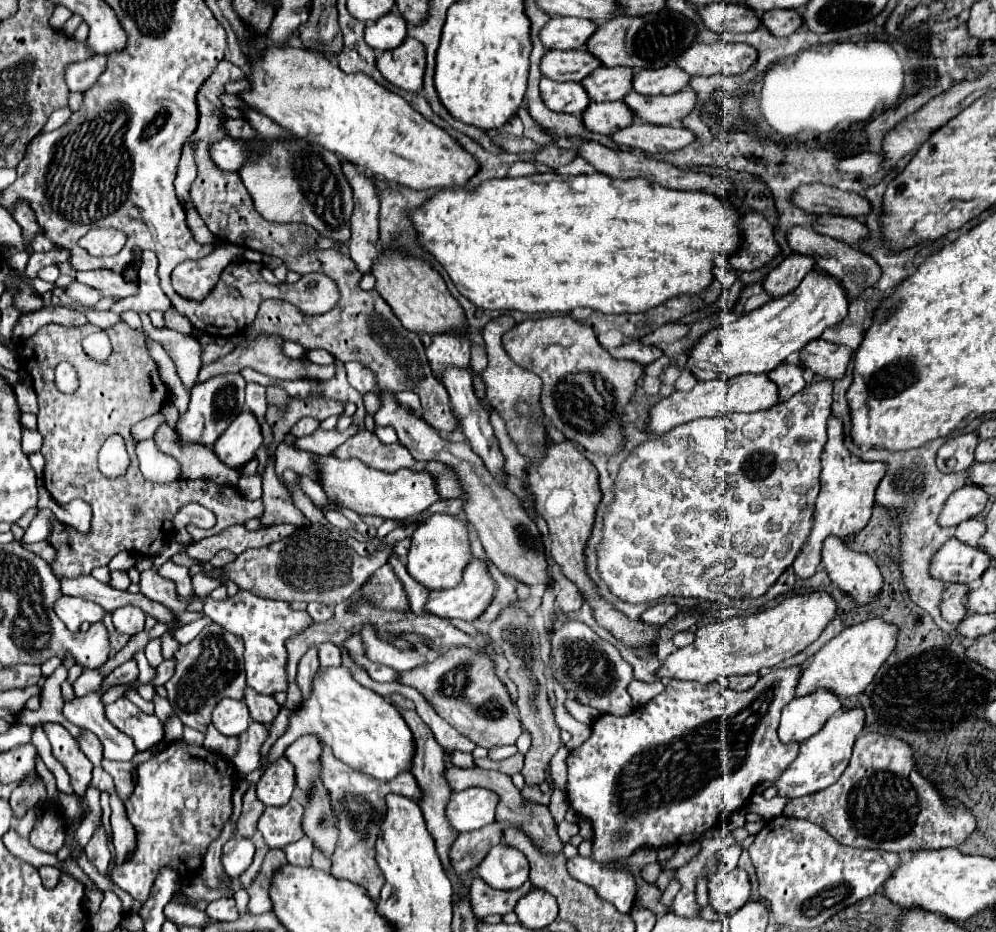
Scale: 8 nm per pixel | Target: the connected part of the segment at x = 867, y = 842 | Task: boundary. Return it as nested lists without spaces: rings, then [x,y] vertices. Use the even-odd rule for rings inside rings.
[[[860,733],[854,743],[854,753],[850,759],[850,765],[842,773],[842,777],[828,789],[818,791],[808,797],[790,799],[784,807],[786,817],[802,817],[816,825],[820,825],[824,831],[834,835],[838,843],[850,845],[850,847],[864,847],[864,849],[884,849],[884,851],[914,851],[914,849],[946,849],[946,847],[958,847],[976,825],[974,815],[960,803],[944,799],[936,787],[926,781],[916,769],[914,769],[914,757],[912,749],[896,739],[886,737],[880,733]]]

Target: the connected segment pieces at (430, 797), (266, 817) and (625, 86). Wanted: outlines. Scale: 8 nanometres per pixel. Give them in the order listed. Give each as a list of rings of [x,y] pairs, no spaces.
[[[400,709],[400,715],[404,717],[404,721],[408,723],[410,731],[414,733],[414,777],[422,789],[422,801],[420,801],[420,809],[424,813],[424,819],[426,819],[426,825],[428,825],[428,831],[432,833],[434,841],[436,841],[436,851],[444,863],[444,867],[450,869],[450,861],[448,861],[448,849],[450,845],[454,843],[454,839],[458,837],[458,833],[454,833],[454,829],[450,827],[450,823],[446,821],[446,803],[450,799],[450,789],[446,785],[446,779],[442,777],[442,769],[444,769],[444,749],[436,743],[430,727],[416,715],[416,711],[408,711],[408,709]]]
[[[290,799],[282,807],[266,807],[258,821],[258,831],[266,845],[270,849],[284,849],[288,843],[302,839],[302,813],[304,809],[296,799]]]
[[[598,67],[594,73],[582,79],[590,101],[620,101],[632,89],[632,69],[630,67]]]

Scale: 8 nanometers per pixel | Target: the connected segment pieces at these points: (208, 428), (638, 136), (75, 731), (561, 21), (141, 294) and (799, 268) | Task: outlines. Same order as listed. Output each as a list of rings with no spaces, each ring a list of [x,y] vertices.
[[[238,373],[218,375],[210,381],[198,383],[192,387],[190,405],[184,413],[180,413],[176,421],[176,439],[180,445],[198,443],[198,445],[214,445],[214,441],[226,431],[226,427],[238,417],[238,413],[244,411],[244,387],[246,381]]]
[[[632,123],[626,129],[610,135],[616,145],[640,149],[646,155],[664,153],[664,151],[678,151],[694,141],[694,133],[684,127],[662,127],[650,123]]]
[[[61,664],[53,674],[48,677],[42,688],[40,694],[40,708],[38,711],[30,711],[27,709],[22,709],[18,712],[20,715],[20,721],[27,725],[36,725],[40,721],[56,721],[60,725],[64,725],[72,737],[80,739],[82,735],[82,729],[72,725],[70,721],[66,721],[62,717],[62,708],[64,706],[63,698],[61,695],[60,684],[62,684],[65,679],[67,679],[68,670]]]
[[[552,17],[540,29],[540,41],[546,49],[580,49],[594,33],[594,23],[580,17]]]
[[[144,251],[142,253],[142,267],[138,271],[140,275],[140,283],[138,283],[138,293],[114,303],[110,307],[112,313],[120,315],[124,311],[134,311],[134,313],[150,313],[150,311],[166,311],[170,309],[170,301],[166,299],[166,295],[160,289],[158,283],[158,261],[154,257],[152,251]]]
[[[790,255],[788,259],[784,259],[778,267],[774,267],[768,273],[768,277],[764,281],[764,289],[772,297],[782,297],[782,295],[794,291],[806,277],[806,271],[812,271],[814,267],[816,267],[814,257]]]

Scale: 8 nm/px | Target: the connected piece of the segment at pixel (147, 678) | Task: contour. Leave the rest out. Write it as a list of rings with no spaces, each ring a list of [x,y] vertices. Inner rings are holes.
[[[144,649],[136,651],[136,653],[134,653],[134,659],[136,659],[136,663],[138,663],[139,669],[138,681],[140,681],[140,683],[143,685],[152,685],[152,681],[156,676],[156,670],[155,668],[150,666],[148,661],[146,661]]]

